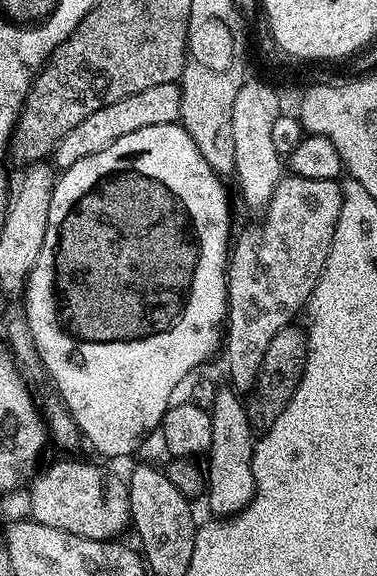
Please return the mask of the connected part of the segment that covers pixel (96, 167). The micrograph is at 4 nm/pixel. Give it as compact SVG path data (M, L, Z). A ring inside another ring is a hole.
M181 122L168 125L148 125L148 129L136 129L136 133L124 133L120 141L112 141L108 149L76 161L57 176L52 193L52 209L48 209L48 233L44 233L44 245L30 278L26 280L24 318L30 326L38 356L42 358L45 374L54 378L56 394L76 421L81 438L86 439L102 455L118 459L130 455L142 443L149 431L159 430L166 408L171 406L170 394L181 385L182 379L191 378L190 370L198 367L214 350L219 350L224 339L226 322L226 269L232 245L230 235L230 199L226 196L223 180L200 157L196 141L188 137Z

